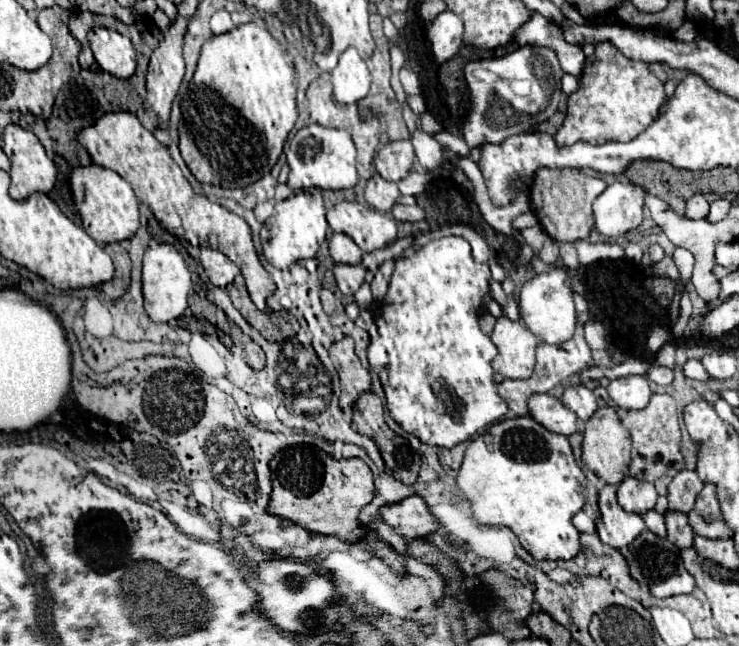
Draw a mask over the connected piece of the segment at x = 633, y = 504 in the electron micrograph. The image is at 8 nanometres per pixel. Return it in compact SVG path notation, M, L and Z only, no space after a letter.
M625 477L617 487L617 501L625 511L645 515L649 509L655 507L657 491L653 483L635 477Z

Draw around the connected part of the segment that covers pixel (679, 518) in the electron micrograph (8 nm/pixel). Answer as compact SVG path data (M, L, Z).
M669 511L669 513L665 513L665 525L667 525L667 539L673 545L677 545L679 549L693 547L695 533L691 531L687 515L679 515L679 513Z

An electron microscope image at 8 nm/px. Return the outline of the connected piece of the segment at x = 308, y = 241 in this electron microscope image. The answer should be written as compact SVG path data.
M297 191L289 199L277 201L273 215L263 223L261 229L263 255L277 269L287 269L297 259L315 257L319 245L327 237L327 227L329 225L325 221L325 205L321 195L309 191Z

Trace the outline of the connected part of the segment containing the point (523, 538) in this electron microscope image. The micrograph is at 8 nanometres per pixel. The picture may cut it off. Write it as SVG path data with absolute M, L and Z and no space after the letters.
M531 417L499 421L467 445L457 473L457 485L469 499L477 523L509 527L535 559L573 559L579 553L579 531L573 527L571 515L585 505L585 475L575 463L565 435L547 431Z

